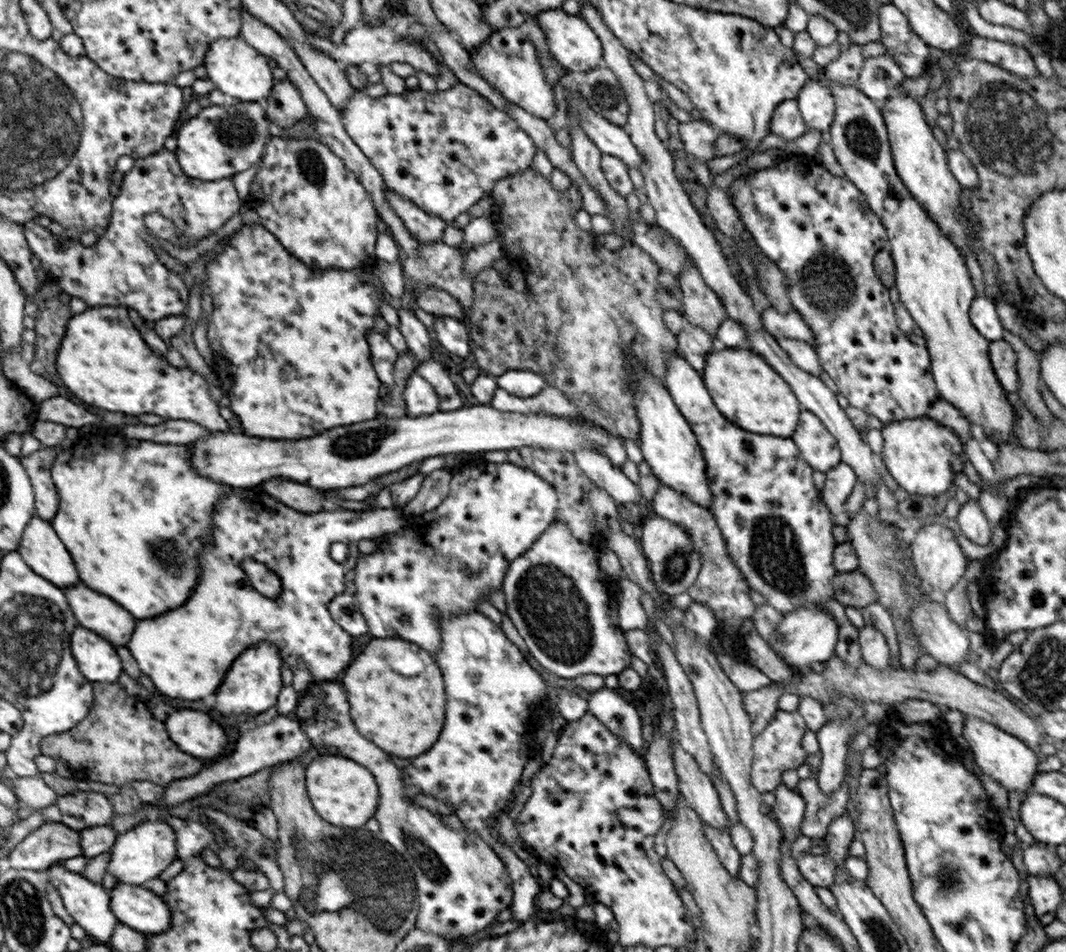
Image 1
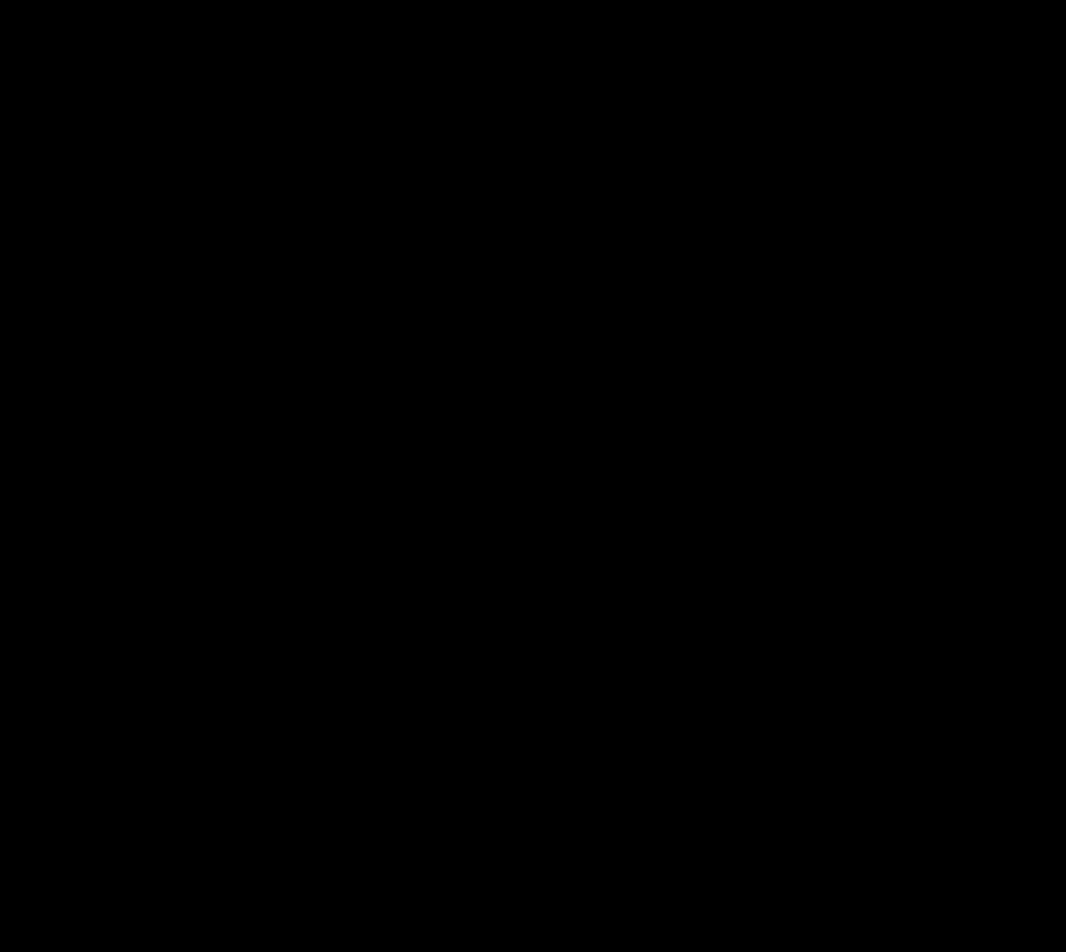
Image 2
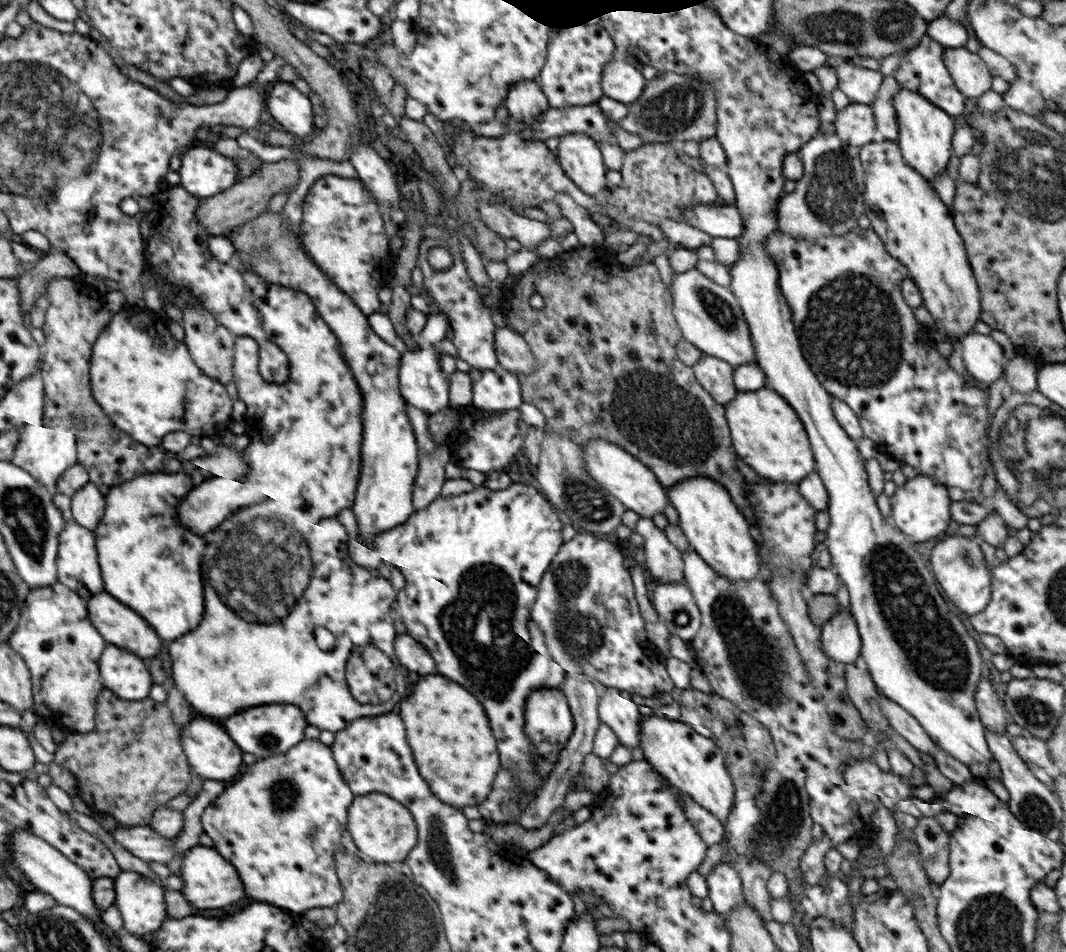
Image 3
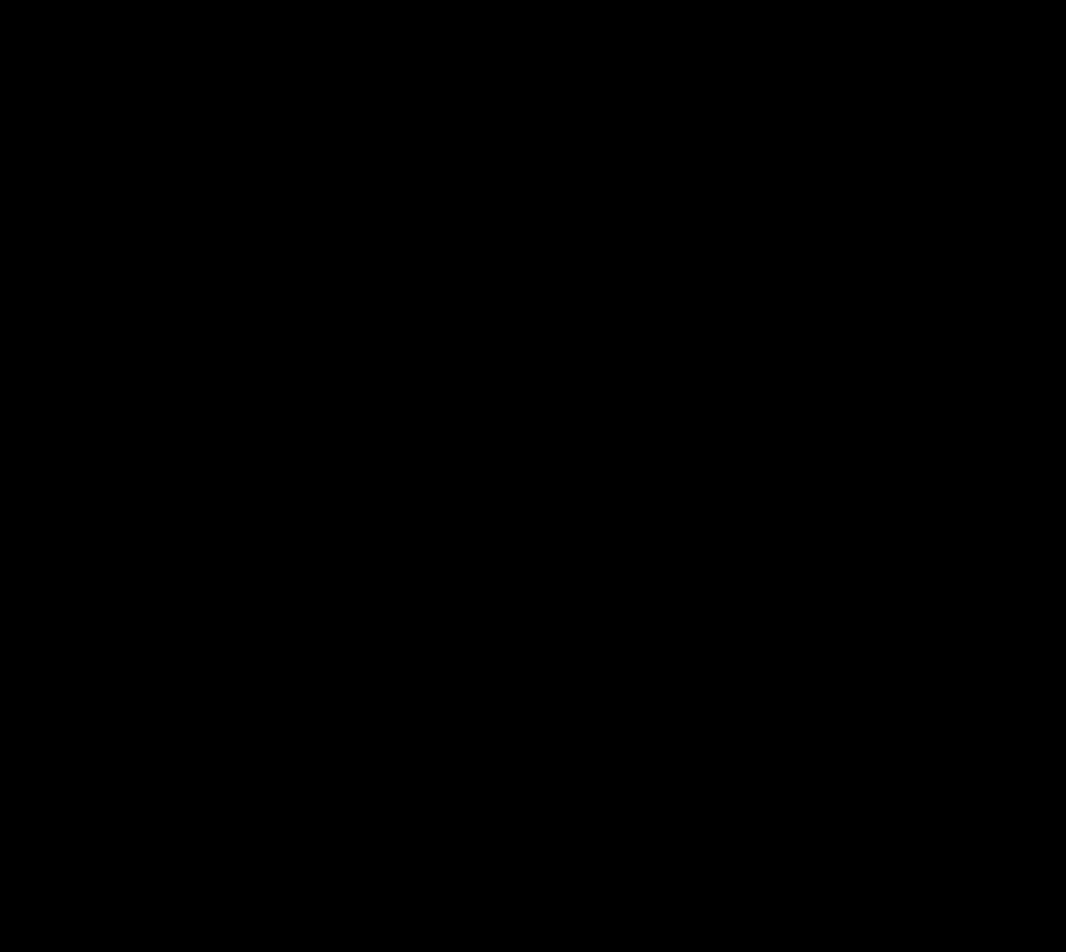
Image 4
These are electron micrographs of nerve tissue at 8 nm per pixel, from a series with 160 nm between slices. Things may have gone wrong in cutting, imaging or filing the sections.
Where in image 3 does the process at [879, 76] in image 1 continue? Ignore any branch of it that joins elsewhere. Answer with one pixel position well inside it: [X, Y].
[886, 117]

